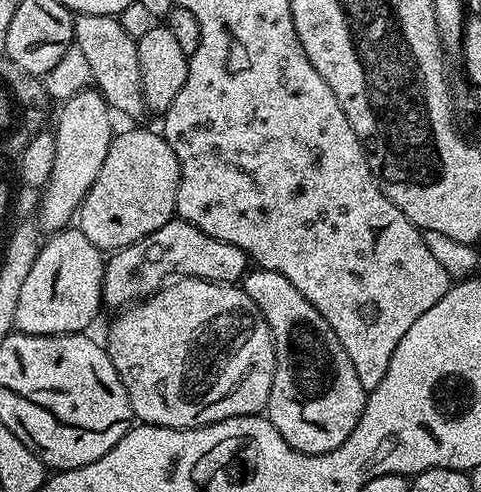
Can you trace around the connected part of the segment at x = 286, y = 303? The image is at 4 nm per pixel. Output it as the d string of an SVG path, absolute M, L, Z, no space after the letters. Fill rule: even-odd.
M248 269L241 279L241 288L249 300L257 304L261 316L265 316L275 341L273 388L269 392L265 417L275 425L277 432L281 432L281 436L285 436L294 450L306 454L328 454L333 452L333 448L341 448L341 444L349 440L349 432L357 428L369 393L361 380L357 380L357 371L353 368L353 360L349 360L349 352L345 352L341 340L337 340L333 328L329 328L321 312L317 312L317 308L313 308L313 304L309 304L309 300L305 300L305 296L301 296L301 292L297 292L297 288L281 276L281 272Z

